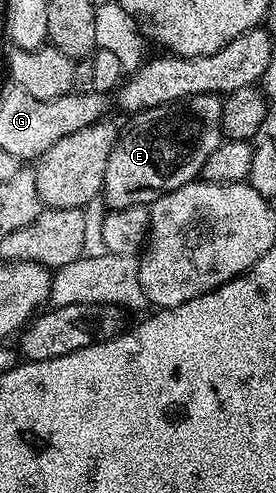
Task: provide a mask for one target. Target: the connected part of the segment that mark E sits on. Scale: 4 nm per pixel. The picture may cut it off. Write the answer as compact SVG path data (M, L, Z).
M195 94L176 104L164 104L151 110L134 112L123 124L123 131L113 144L107 158L107 174L103 189L103 200L109 203L110 209L130 208L131 206L152 205L154 200L175 190L184 184L192 184L200 177L207 158L223 143L221 119L223 118L222 97L218 94Z

